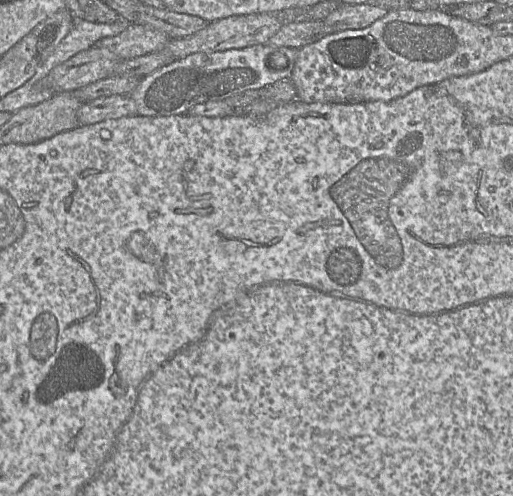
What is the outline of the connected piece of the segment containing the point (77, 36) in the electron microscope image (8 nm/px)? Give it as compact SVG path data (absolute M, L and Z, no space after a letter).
M123 18L110 24L75 19L69 33L55 49L55 65L64 63L75 54L92 47L103 38L120 34L128 25L129 22Z

